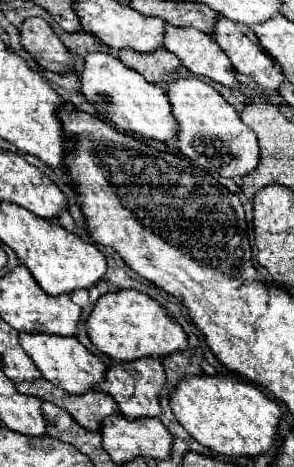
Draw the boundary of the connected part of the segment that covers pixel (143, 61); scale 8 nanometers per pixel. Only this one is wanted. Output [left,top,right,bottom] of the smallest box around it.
[119,48,179,84]

